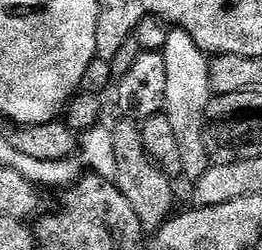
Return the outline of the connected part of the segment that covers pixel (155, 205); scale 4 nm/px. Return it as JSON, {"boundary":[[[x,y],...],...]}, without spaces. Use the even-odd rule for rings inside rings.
{"boundary":[[[120,121],[117,127],[111,128],[114,141],[114,169],[116,188],[130,201],[135,216],[144,226],[145,232],[155,231],[171,218],[174,213],[172,206],[176,203],[176,191],[172,188],[173,180],[167,171],[161,170],[159,165],[146,153],[146,145],[142,145],[140,123],[136,121]]]}

